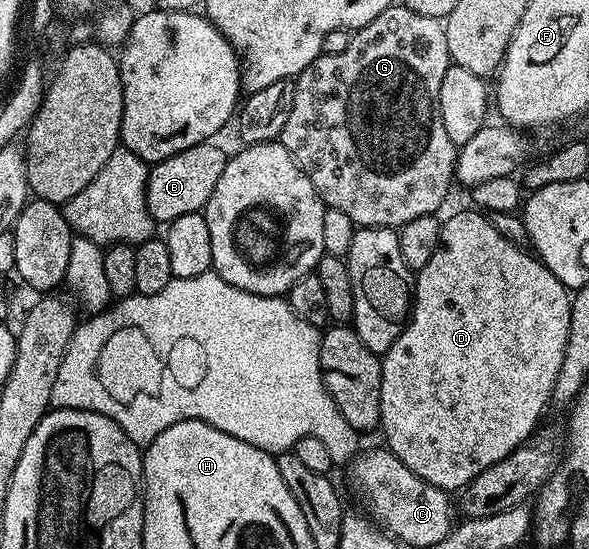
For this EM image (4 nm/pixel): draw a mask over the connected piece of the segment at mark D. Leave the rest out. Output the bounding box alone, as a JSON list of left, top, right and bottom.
[380,211,571,490]

